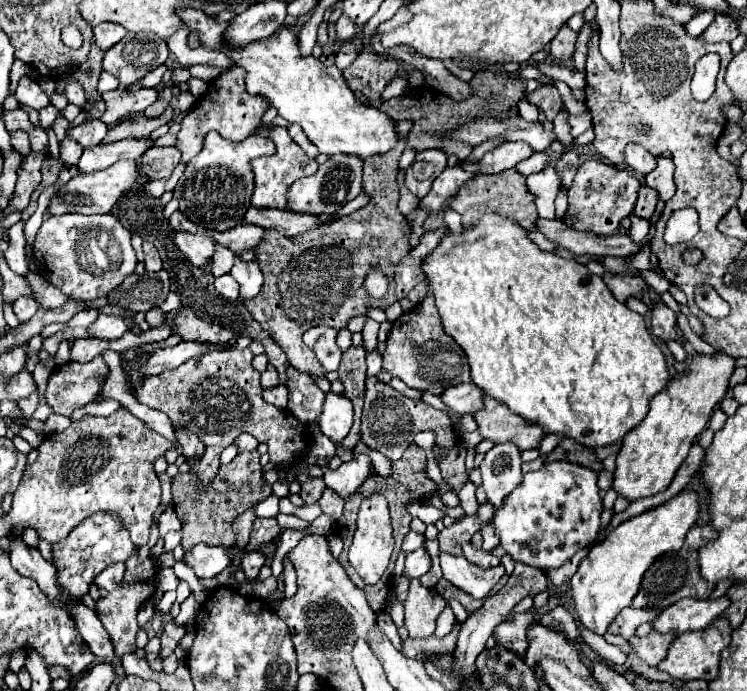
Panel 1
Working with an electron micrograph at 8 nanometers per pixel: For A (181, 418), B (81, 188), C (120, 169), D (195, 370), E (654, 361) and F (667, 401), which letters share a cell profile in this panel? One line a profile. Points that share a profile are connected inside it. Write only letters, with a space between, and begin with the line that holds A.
A D
B C
E
F

